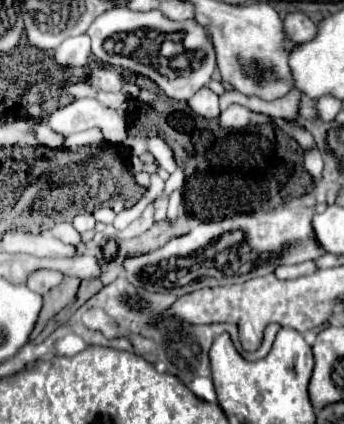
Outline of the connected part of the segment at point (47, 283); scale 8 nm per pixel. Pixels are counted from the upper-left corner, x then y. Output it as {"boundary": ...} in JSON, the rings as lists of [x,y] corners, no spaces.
{"boundary":[[[38,269],[38,271],[34,271],[32,275],[28,275],[26,285],[28,285],[30,289],[34,289],[36,293],[42,293],[42,295],[44,295],[48,289],[60,285],[60,281],[62,281],[62,273],[60,273],[60,271]]]}

